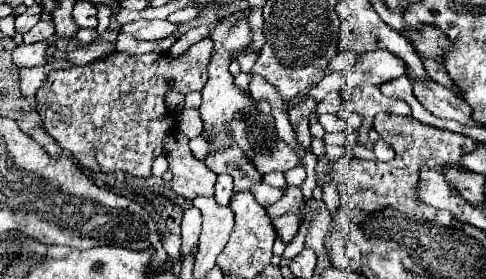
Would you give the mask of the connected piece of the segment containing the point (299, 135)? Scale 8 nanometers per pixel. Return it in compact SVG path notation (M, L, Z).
M299 122L297 128L295 128L295 138L297 138L297 144L303 152L309 152L309 140L311 140L311 134L309 134L309 126L307 122Z

